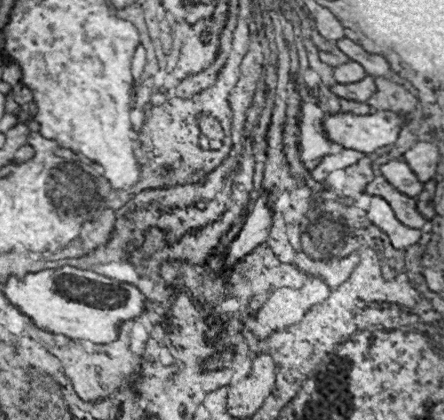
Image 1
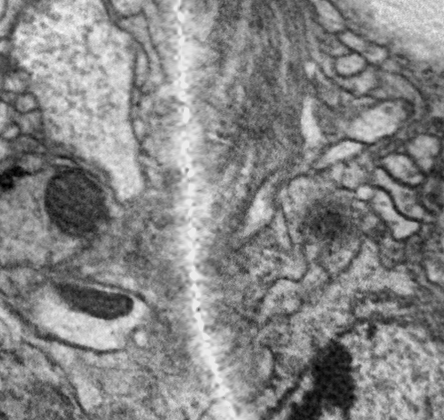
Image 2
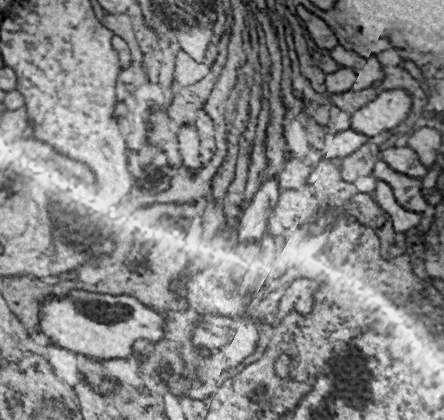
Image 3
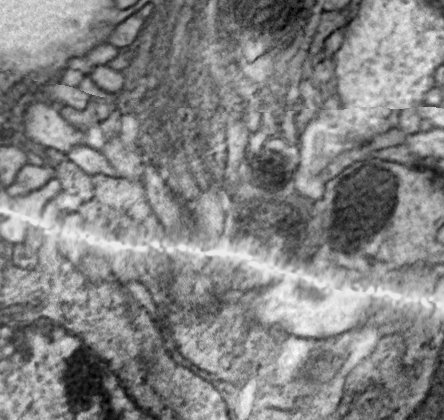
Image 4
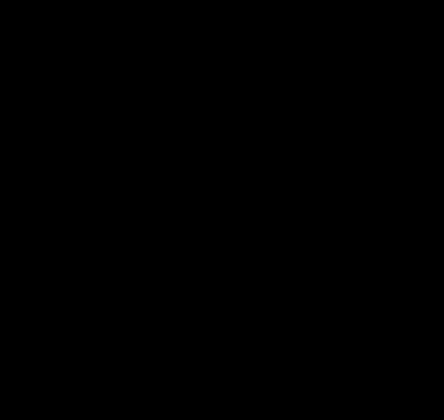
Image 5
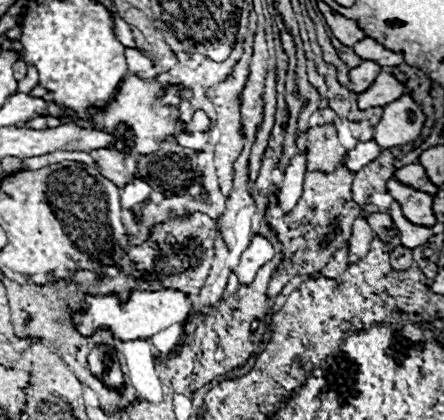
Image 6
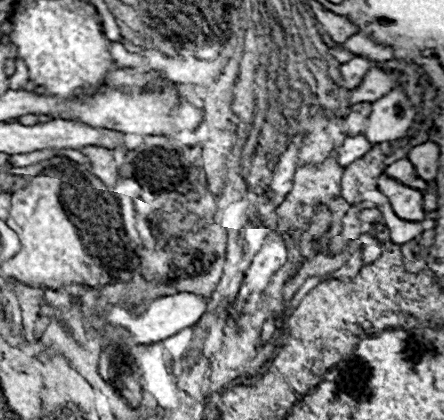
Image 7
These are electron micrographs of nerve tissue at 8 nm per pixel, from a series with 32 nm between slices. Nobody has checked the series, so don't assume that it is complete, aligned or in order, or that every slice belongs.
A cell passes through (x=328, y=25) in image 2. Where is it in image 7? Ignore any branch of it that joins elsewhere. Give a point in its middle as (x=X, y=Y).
(x=340, y=28)

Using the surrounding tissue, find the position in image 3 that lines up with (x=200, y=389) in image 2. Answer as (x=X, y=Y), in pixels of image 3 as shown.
(x=198, y=398)

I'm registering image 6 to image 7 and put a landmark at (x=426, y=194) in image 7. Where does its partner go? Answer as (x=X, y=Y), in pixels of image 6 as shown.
(x=438, y=198)

